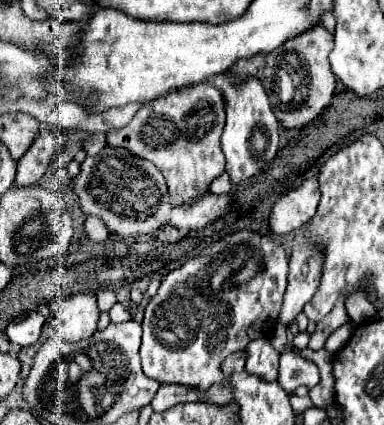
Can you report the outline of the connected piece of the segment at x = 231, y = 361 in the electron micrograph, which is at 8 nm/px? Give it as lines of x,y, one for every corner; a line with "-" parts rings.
238,351
234,355
230,355
224,365
222,365
222,373
228,377
232,375
234,371
242,371
244,369
244,363
246,363
246,351

